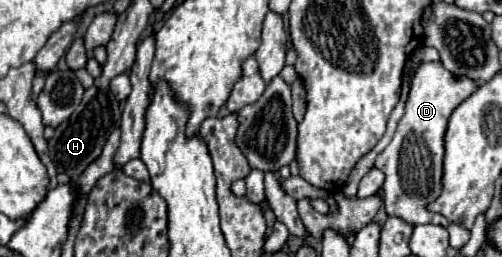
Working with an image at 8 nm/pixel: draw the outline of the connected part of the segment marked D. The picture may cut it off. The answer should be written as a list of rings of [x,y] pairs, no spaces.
[[[424,62],[416,76],[412,78],[412,88],[406,100],[406,112],[398,122],[396,134],[388,148],[376,156],[374,166],[386,174],[384,180],[384,208],[388,216],[398,216],[404,222],[418,224],[438,224],[448,226],[450,222],[442,214],[428,210],[442,190],[442,156],[444,156],[444,134],[448,118],[454,108],[458,108],[478,84],[468,78],[452,76],[440,62]]]

